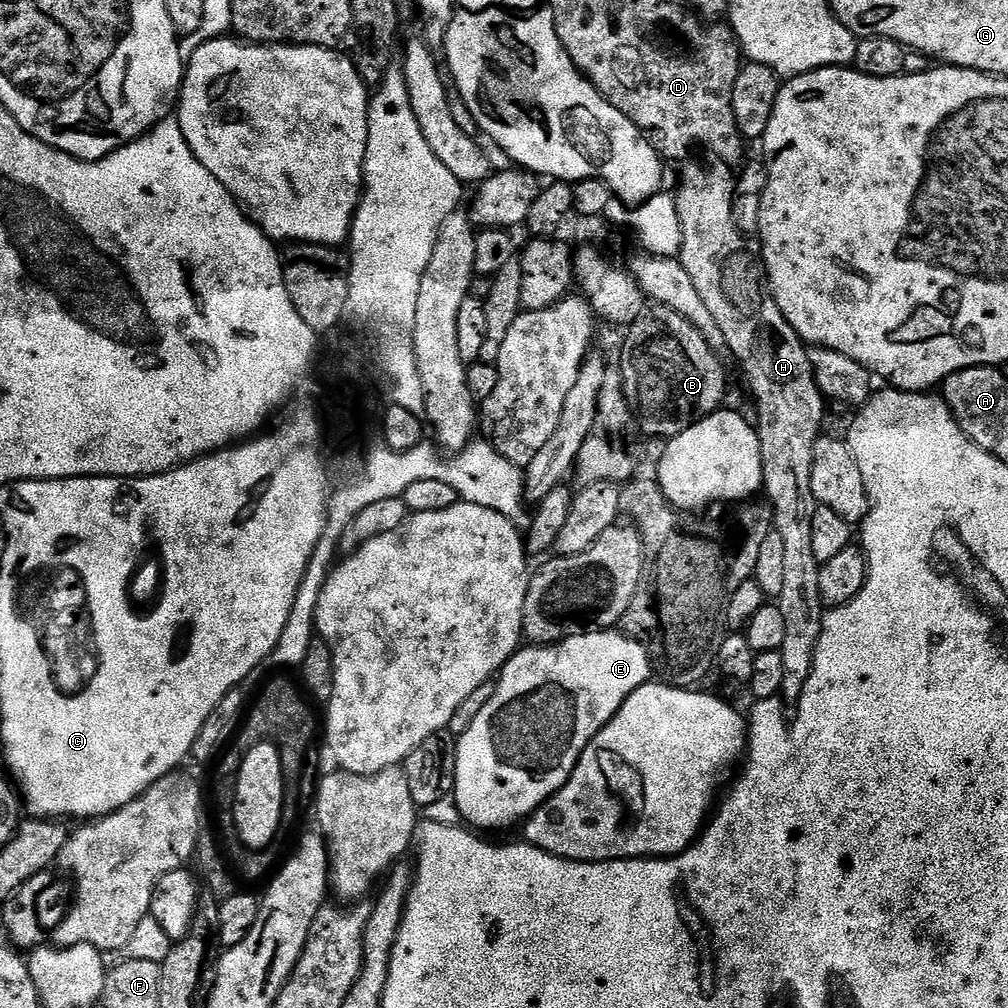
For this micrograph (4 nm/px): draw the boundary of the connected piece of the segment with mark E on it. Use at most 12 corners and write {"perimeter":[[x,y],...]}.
{"perimeter":[[620,630],[521,647],[457,739],[457,810],[527,820],[653,676]]}

